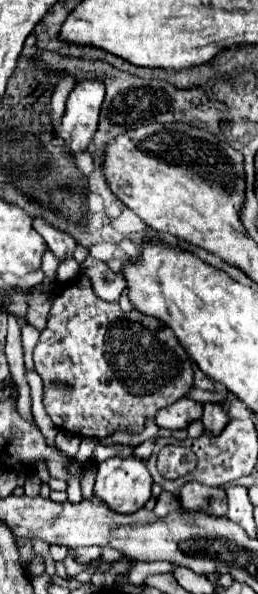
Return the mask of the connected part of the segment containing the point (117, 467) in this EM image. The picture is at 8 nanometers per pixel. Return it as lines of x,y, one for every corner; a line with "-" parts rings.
131,456
131,458
107,458
101,464
97,464
97,478
93,494
99,496
113,512
119,514
133,514
145,506
145,502
151,498
151,474
143,460

